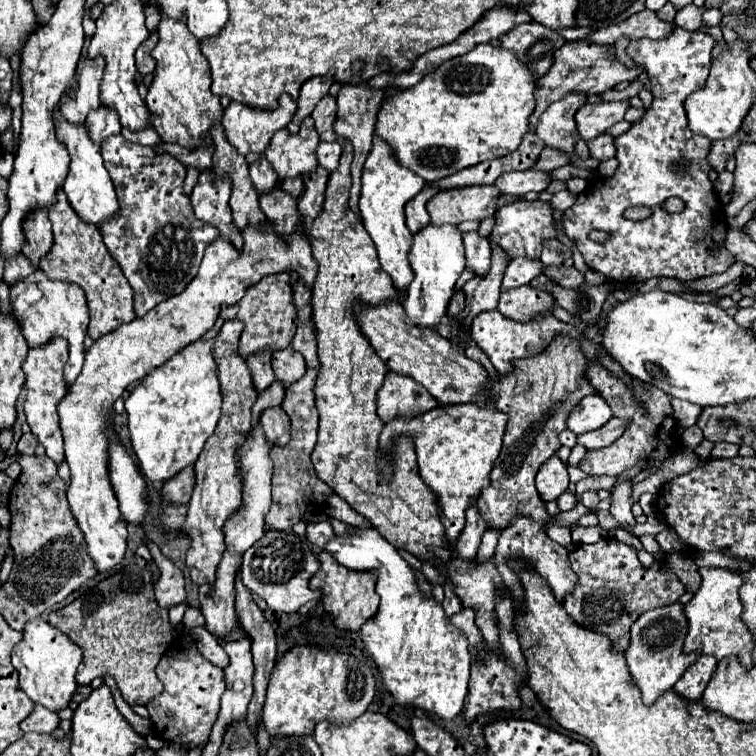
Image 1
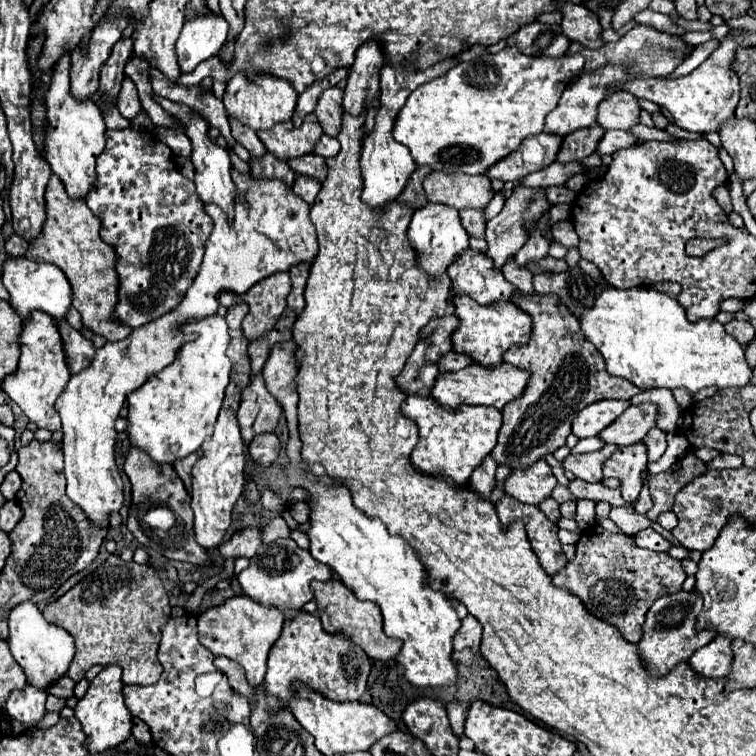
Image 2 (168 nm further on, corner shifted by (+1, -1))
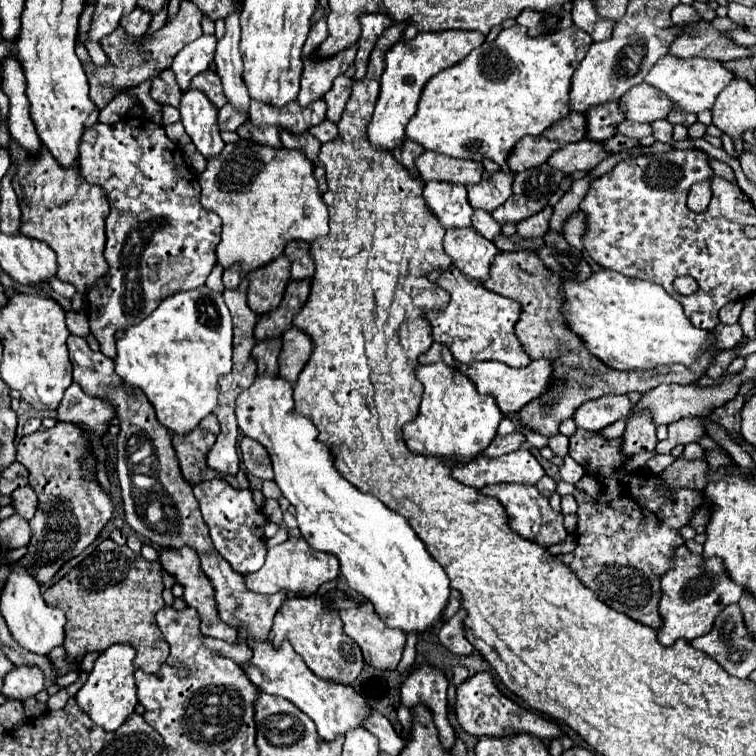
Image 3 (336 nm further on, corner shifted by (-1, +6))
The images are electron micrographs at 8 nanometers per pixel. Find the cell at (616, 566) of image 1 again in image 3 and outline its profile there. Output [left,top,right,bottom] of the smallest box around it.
[556,430,702,630]

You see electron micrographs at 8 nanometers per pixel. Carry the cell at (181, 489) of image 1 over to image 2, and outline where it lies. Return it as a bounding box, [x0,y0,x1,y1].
[174,453,198,491]

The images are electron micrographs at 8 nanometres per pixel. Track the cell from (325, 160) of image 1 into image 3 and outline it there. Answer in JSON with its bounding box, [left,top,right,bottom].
[310,120,338,144]

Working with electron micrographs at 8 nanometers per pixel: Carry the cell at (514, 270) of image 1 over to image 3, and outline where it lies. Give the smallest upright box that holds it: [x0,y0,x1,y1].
[516,206,554,238]

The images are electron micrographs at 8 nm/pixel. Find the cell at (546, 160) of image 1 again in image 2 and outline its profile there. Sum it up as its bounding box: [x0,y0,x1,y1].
[556,123,606,163]

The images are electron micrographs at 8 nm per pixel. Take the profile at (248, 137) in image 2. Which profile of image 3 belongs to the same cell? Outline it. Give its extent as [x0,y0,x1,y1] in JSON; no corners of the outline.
[214,10,250,112]

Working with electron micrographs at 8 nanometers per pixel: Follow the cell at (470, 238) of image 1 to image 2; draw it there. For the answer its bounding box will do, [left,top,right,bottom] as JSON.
[460,207,486,237]

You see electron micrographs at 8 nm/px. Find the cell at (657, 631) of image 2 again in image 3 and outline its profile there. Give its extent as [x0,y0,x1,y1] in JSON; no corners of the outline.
[658,546,740,644]

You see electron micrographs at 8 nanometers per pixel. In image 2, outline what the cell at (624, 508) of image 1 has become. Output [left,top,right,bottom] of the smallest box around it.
[604,443,648,503]

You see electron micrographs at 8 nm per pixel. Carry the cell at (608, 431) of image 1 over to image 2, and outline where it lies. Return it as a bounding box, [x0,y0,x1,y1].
[600,403,658,445]

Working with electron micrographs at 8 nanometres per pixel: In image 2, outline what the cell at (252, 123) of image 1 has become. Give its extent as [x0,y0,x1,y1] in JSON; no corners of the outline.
[224,73,298,131]

